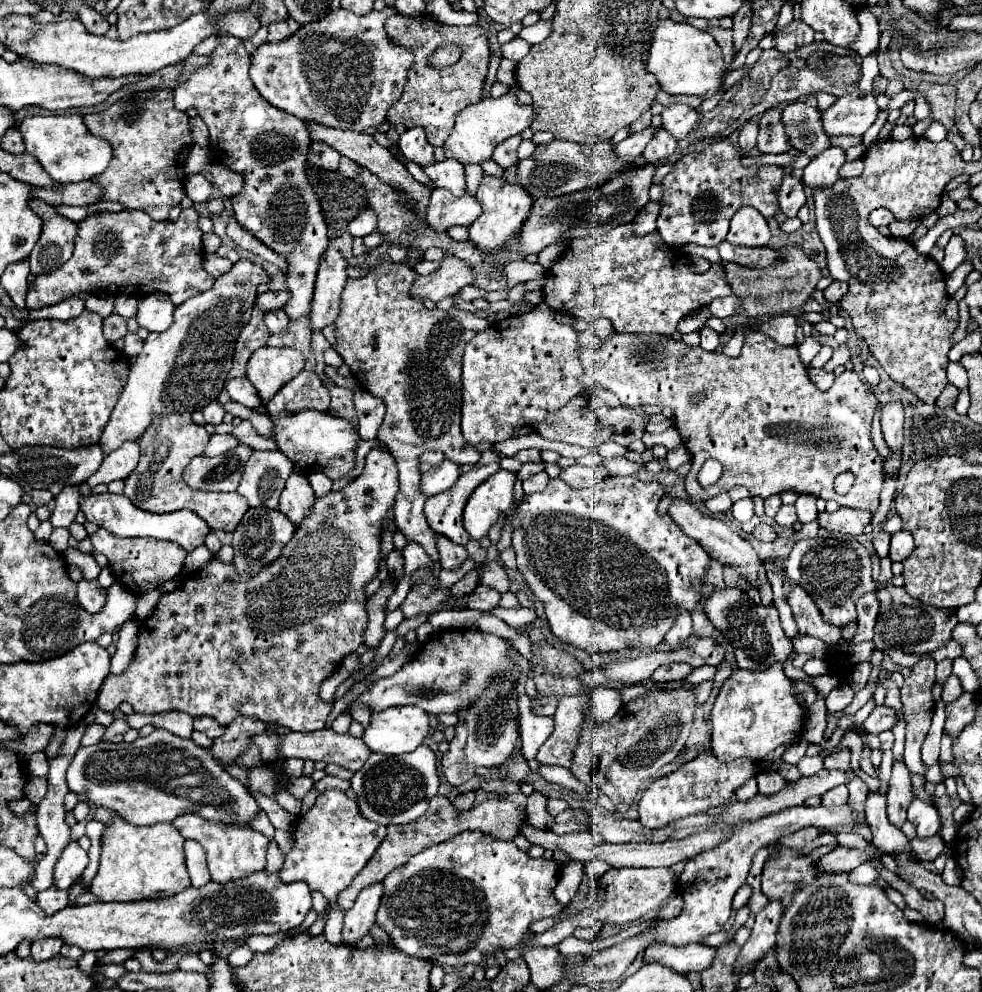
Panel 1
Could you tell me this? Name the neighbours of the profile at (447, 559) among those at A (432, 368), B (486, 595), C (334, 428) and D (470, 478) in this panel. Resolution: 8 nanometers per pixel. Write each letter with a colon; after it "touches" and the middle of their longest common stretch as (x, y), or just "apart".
A: touches (437, 547)
B: apart
C: apart
D: touches (450, 540)

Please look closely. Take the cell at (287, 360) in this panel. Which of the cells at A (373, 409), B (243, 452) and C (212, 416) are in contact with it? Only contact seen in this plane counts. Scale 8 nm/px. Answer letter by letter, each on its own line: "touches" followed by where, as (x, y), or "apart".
A: apart
B: apart
C: apart

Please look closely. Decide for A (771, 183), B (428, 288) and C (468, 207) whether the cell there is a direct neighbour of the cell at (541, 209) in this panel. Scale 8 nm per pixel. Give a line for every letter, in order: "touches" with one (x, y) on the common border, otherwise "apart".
A: touches (657, 215)
B: apart
C: apart

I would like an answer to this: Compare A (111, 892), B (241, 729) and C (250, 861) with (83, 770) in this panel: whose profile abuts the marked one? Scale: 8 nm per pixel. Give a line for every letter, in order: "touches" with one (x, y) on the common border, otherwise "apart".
A: touches (140, 825)
B: touches (216, 759)
C: touches (210, 819)

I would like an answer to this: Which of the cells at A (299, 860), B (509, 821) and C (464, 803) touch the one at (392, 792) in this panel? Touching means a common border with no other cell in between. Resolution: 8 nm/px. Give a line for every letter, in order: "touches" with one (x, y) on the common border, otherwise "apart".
A: touches (368, 818)
B: touches (403, 823)
C: apart

